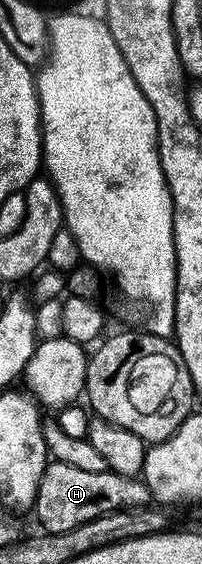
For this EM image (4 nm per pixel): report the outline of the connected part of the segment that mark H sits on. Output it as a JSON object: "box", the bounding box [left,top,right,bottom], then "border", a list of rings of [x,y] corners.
{"box":[34,461,150,533],"border":[[[52,461],[44,469],[38,487],[34,514],[50,533],[70,531],[90,519],[112,513],[115,509],[125,507],[144,507],[149,504],[150,494],[143,480],[134,477],[123,477],[114,472],[81,471],[61,461]]]}

